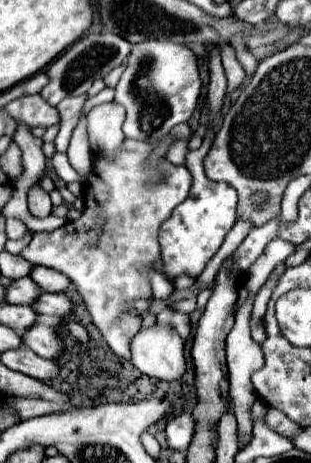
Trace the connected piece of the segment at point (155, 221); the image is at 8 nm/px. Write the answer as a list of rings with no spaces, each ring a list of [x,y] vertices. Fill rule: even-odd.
[[[126,139],[124,149],[120,149],[114,163],[100,161],[100,157],[94,155],[92,157],[92,171],[86,179],[80,179],[80,175],[72,169],[72,165],[68,163],[68,157],[64,153],[56,153],[52,157],[52,167],[54,167],[56,175],[60,179],[68,179],[68,181],[82,181],[82,185],[86,189],[86,193],[84,193],[86,211],[78,221],[68,221],[60,229],[34,233],[28,247],[24,247],[20,251],[20,255],[26,261],[30,261],[32,265],[56,269],[72,281],[72,285],[80,291],[80,295],[84,299],[94,325],[102,331],[110,349],[124,359],[132,357],[130,341],[140,331],[140,317],[122,319],[122,313],[128,311],[126,301],[140,299],[140,297],[148,299],[152,295],[148,277],[142,275],[142,267],[150,267],[160,259],[160,245],[158,245],[160,223],[164,219],[168,219],[170,213],[174,211],[174,207],[178,207],[188,197],[188,189],[192,185],[192,175],[188,169],[185,166],[175,166],[166,159],[160,159],[154,167],[148,169],[146,157],[150,155],[152,149],[154,149],[154,145],[144,145],[142,141]]]

